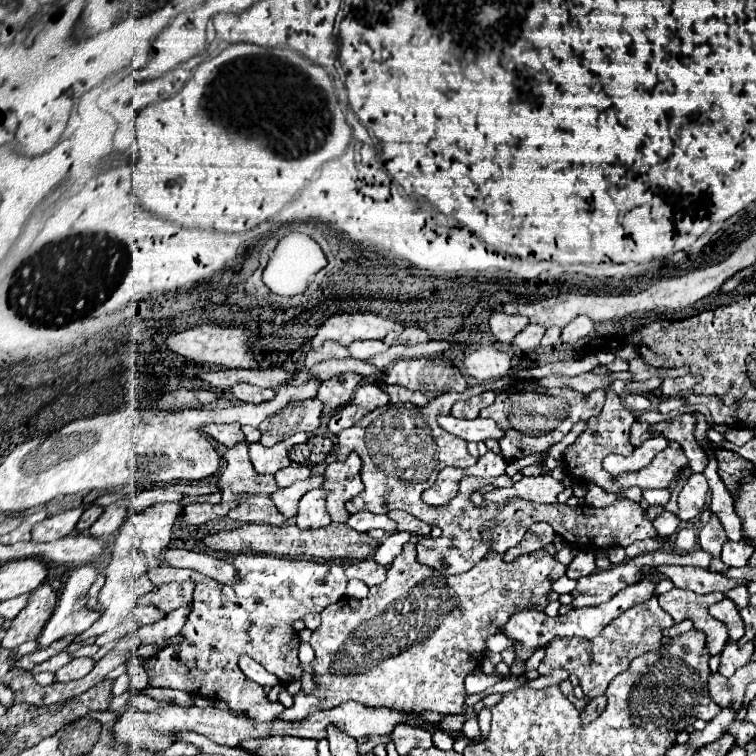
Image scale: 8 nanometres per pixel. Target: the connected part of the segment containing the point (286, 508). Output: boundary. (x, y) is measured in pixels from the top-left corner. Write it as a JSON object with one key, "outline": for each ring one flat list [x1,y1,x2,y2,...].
{"outline":[[310,476,308,480,298,480,288,488,278,488,272,498,276,508,280,510,280,514,284,514,286,518,294,518,298,512,298,500,302,498,302,494,306,494,312,488,320,488,322,486,322,478,320,476]]}

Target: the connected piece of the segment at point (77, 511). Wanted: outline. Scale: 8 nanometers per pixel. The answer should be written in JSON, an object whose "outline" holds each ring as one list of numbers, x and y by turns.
{"outline":[[72,508,72,510,60,512,56,516,42,520,40,524,36,524,32,528,32,540,34,542,52,542,54,538,68,536,76,528,76,522,80,520,82,512,84,512,84,508]]}

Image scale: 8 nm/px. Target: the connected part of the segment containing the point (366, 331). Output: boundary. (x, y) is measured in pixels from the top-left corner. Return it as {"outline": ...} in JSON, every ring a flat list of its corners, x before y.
{"outline":[[338,314,328,318,318,334,312,338,312,348,318,350,326,340,334,340,342,346,350,346,356,340,378,338,382,340,388,334,386,318,376,314]]}

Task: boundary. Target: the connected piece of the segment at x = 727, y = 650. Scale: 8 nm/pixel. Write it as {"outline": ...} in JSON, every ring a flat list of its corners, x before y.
{"outline":[[728,642,720,654,720,674,730,678,738,668,746,666,752,660,754,654,754,644,748,642,742,648,738,648,734,642]]}

